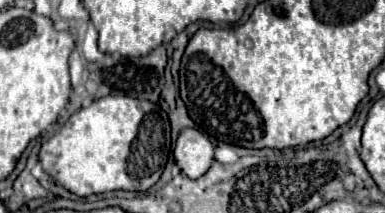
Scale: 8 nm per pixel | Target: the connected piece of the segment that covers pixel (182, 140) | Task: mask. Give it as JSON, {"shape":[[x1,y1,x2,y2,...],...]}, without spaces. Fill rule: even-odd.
{"shape":[[185,128,177,138,173,156,181,172,187,178,195,180,203,176,213,164,213,150,213,144,201,132,197,132,195,128]]}

